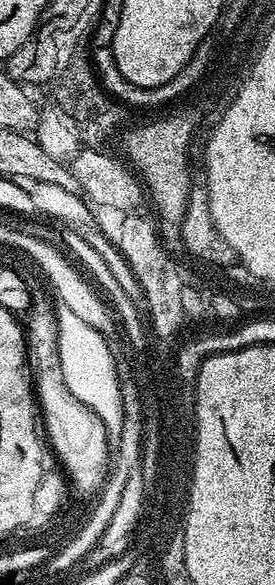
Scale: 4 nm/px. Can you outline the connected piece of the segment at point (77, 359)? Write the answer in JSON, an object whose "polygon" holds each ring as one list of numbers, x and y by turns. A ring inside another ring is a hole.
{"polygon":[[62,302,55,305,57,314,57,340,58,353,60,354,61,370,64,382,68,390,80,399,80,402,88,406,104,422,106,433,112,440,118,440,123,432,123,402,118,382,119,369,115,361,114,352,103,341,103,333,94,327,88,326,86,322,80,322,76,316,64,308],[64,322,64,324,61,324],[66,338,78,338,82,345,76,346,74,352,66,352]]}

